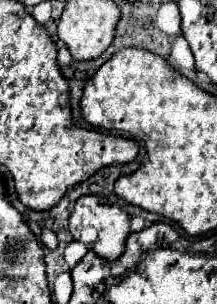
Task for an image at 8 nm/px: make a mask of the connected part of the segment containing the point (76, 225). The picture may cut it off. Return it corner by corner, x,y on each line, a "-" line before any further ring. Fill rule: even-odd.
81,196
75,206
73,212
69,216
69,232
73,234
73,238
84,243
87,247
91,244
91,250
95,254
99,254
105,260
117,260
125,248
125,238
129,236
131,228
129,228
129,216
127,212
123,212
119,206
109,204
105,198
101,196

